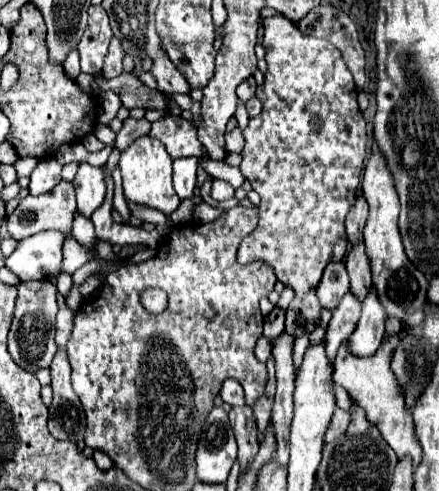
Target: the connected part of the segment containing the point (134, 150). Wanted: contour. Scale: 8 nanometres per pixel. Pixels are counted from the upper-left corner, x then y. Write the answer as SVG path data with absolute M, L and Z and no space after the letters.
M144 135L136 139L130 147L126 147L120 157L120 171L122 171L126 199L150 205L162 211L164 215L170 215L172 211L178 209L180 199L176 197L176 191L172 187L172 157L166 153L166 147L158 139Z

